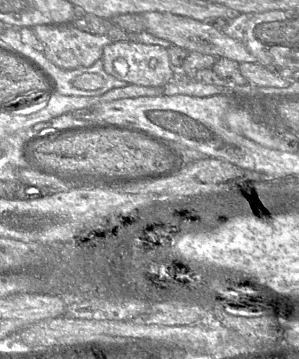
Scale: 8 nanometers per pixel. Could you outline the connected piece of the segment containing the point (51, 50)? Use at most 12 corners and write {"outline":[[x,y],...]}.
{"outline":[[73,23],[32,30],[47,59],[65,70],[92,66],[109,37]]}

